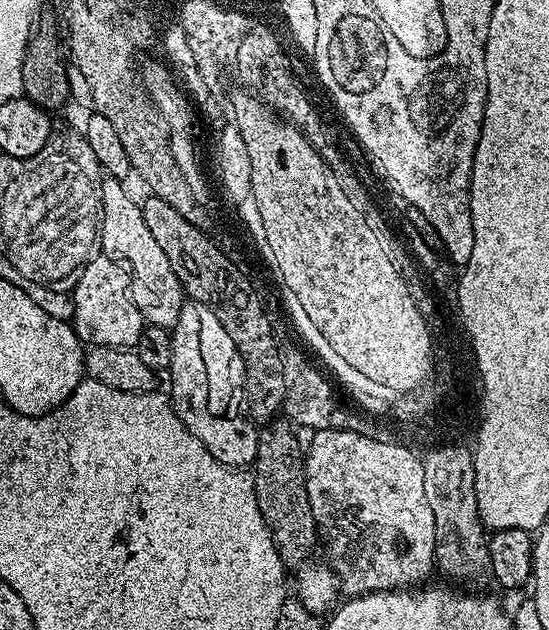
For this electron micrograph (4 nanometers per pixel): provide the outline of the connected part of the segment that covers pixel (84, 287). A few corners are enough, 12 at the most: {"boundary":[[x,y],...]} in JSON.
{"boundary":[[94,254],[71,290],[85,345],[136,348],[129,272]]}

